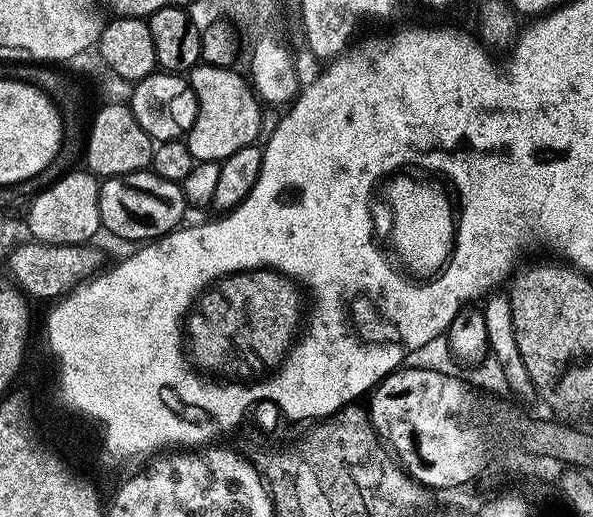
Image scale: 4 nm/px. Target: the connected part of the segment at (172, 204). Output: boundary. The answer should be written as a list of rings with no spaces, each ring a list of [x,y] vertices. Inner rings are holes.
[[[139,171],[137,174],[123,175],[121,178],[105,178],[100,182],[98,209],[105,231],[124,242],[147,244],[157,242],[185,225],[184,217],[190,214],[190,207],[181,183],[164,180],[162,176]]]

